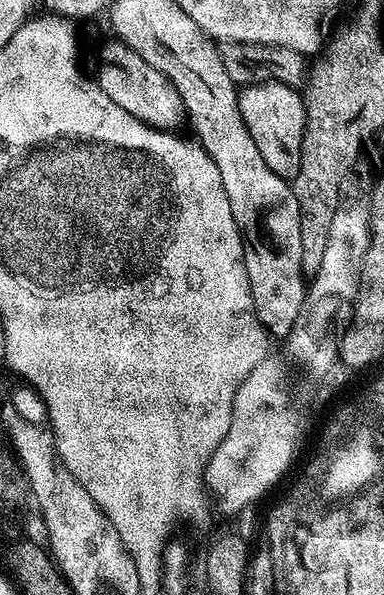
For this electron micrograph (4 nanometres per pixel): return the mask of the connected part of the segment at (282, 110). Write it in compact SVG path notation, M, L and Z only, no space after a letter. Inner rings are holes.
M251 82L243 86L237 92L238 108L252 141L256 141L256 149L260 149L260 157L268 161L268 155L272 151L288 151L290 155L296 155L298 171L306 124L306 100L301 90L289 87L286 83L269 82L254 84Z

